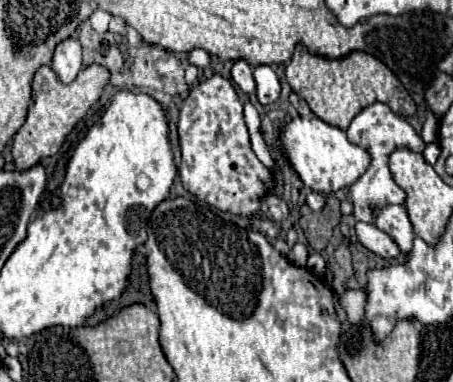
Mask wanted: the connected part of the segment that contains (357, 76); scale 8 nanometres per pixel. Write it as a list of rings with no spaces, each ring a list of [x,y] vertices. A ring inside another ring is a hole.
[[[300,44],[294,56],[286,64],[286,80],[290,88],[310,106],[310,110],[330,126],[346,130],[352,118],[366,106],[374,102],[390,102],[392,112],[398,116],[412,116],[416,106],[408,92],[402,88],[400,80],[374,56],[364,52],[352,52],[342,60],[326,60],[320,56],[310,56]]]

